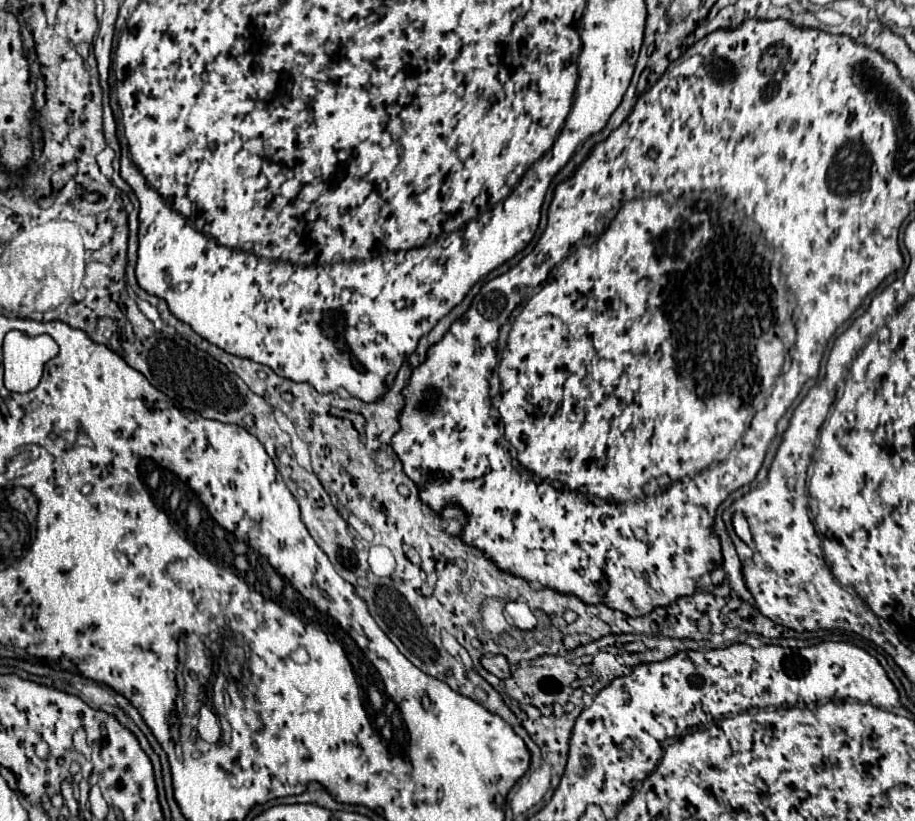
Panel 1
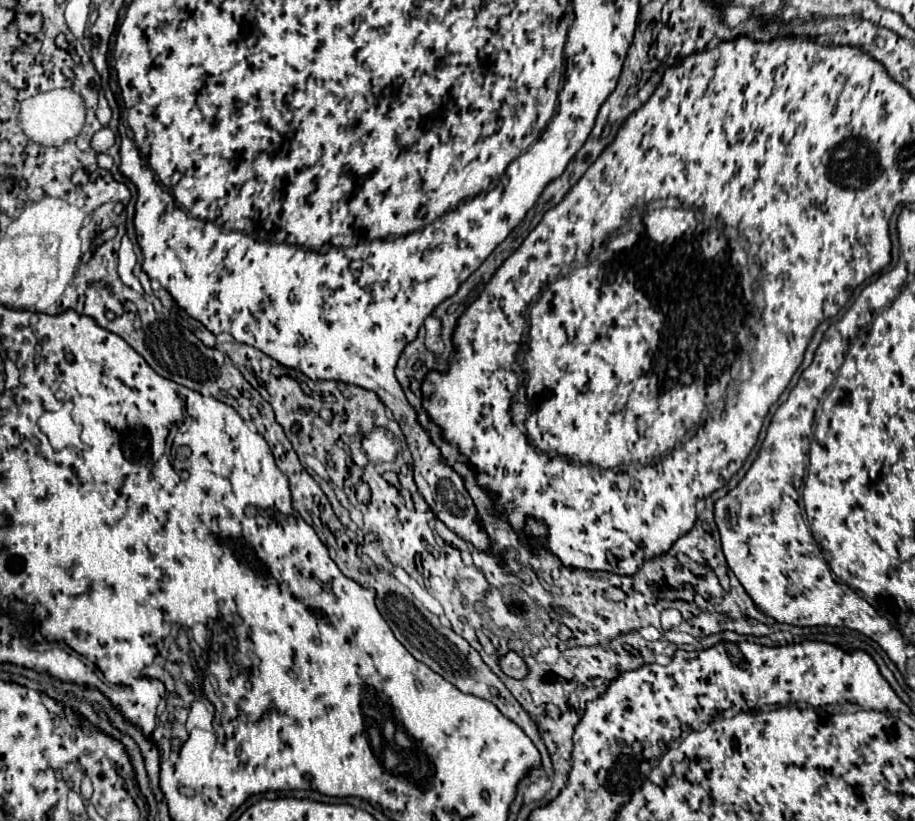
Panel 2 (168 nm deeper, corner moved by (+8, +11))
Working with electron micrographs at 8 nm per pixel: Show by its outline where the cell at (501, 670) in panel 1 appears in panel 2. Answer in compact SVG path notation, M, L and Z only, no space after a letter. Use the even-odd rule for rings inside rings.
M507 652L507 654L499 656L499 666L501 666L501 670L503 670L507 676L511 676L511 678L523 678L525 672L527 672L525 662L523 662L521 656L515 654L515 652Z

